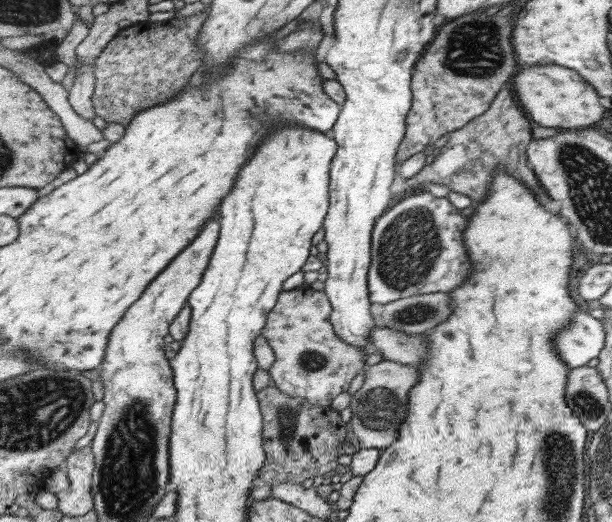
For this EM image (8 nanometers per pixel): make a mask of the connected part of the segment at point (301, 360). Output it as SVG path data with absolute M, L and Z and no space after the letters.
M304 285L283 291L277 302L262 333L276 355L270 370L272 380L279 390L293 398L304 398L322 407L330 406L333 399L349 391L353 379L367 369L371 351L353 347L336 334L330 320L334 308L325 291L315 291Z

